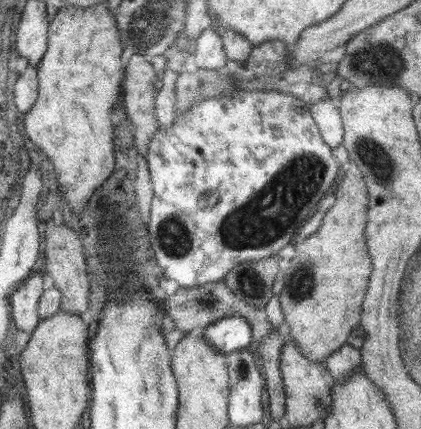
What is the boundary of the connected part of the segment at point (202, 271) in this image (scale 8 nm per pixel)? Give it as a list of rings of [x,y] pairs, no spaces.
[[[269,85],[268,89],[257,91],[244,91],[237,88],[228,94],[208,97],[191,105],[187,110],[176,114],[171,128],[159,128],[153,135],[149,141],[146,160],[154,189],[149,220],[149,240],[152,243],[152,251],[163,275],[169,280],[175,280],[183,288],[221,281],[237,267],[237,264],[277,257],[287,243],[297,238],[298,231],[311,216],[315,215],[318,203],[334,189],[342,174],[342,168],[333,156],[332,148],[320,135],[317,123],[310,113],[309,104],[296,96],[276,91],[272,85]]]

